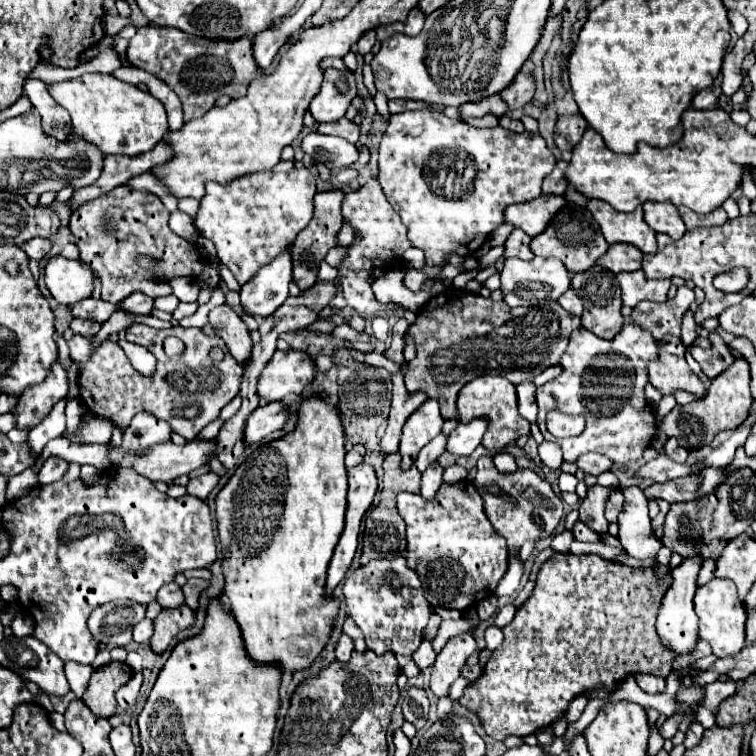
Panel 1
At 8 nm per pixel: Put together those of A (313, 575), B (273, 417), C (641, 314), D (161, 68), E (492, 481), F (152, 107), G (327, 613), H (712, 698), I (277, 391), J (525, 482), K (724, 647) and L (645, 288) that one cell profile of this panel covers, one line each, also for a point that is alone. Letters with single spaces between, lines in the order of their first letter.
A G
B
C
D
E J
F
H
I
K
L

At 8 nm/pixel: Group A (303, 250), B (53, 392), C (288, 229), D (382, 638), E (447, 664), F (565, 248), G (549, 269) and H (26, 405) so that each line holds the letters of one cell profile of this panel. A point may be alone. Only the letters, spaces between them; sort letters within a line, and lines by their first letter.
A
B H
C
D
E
F
G

